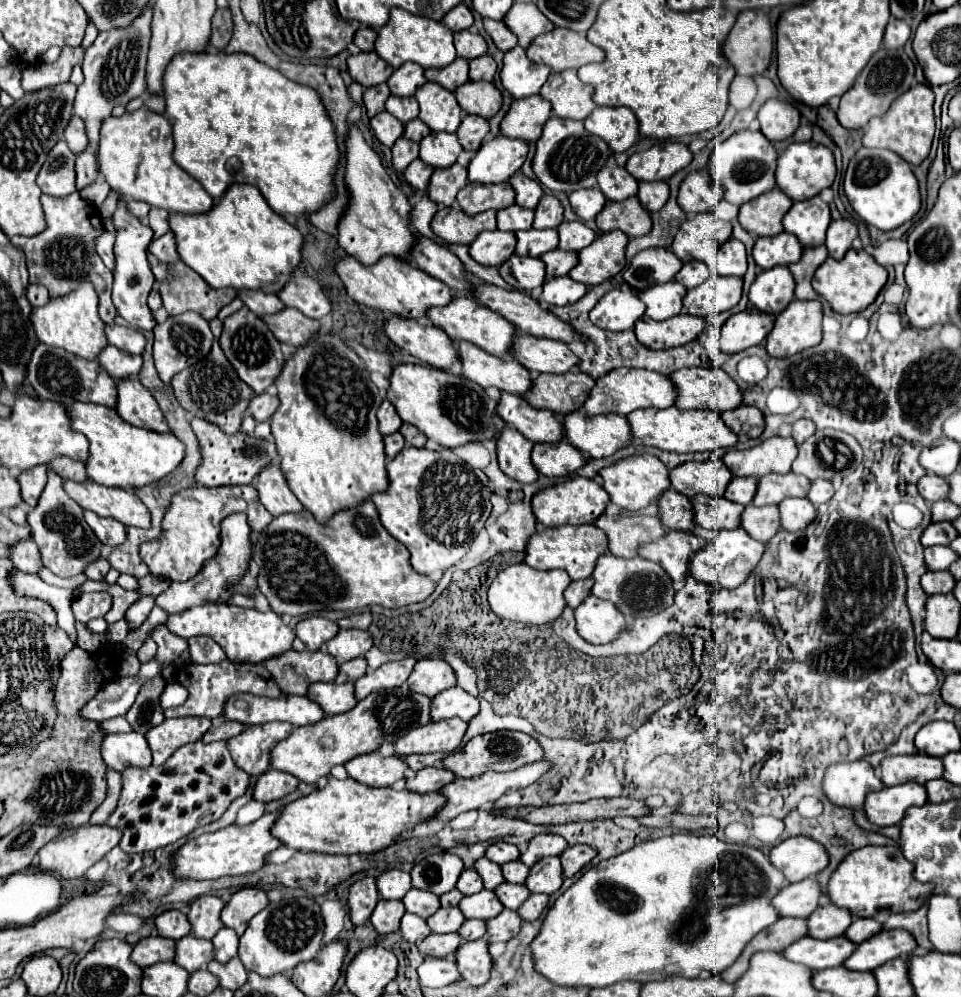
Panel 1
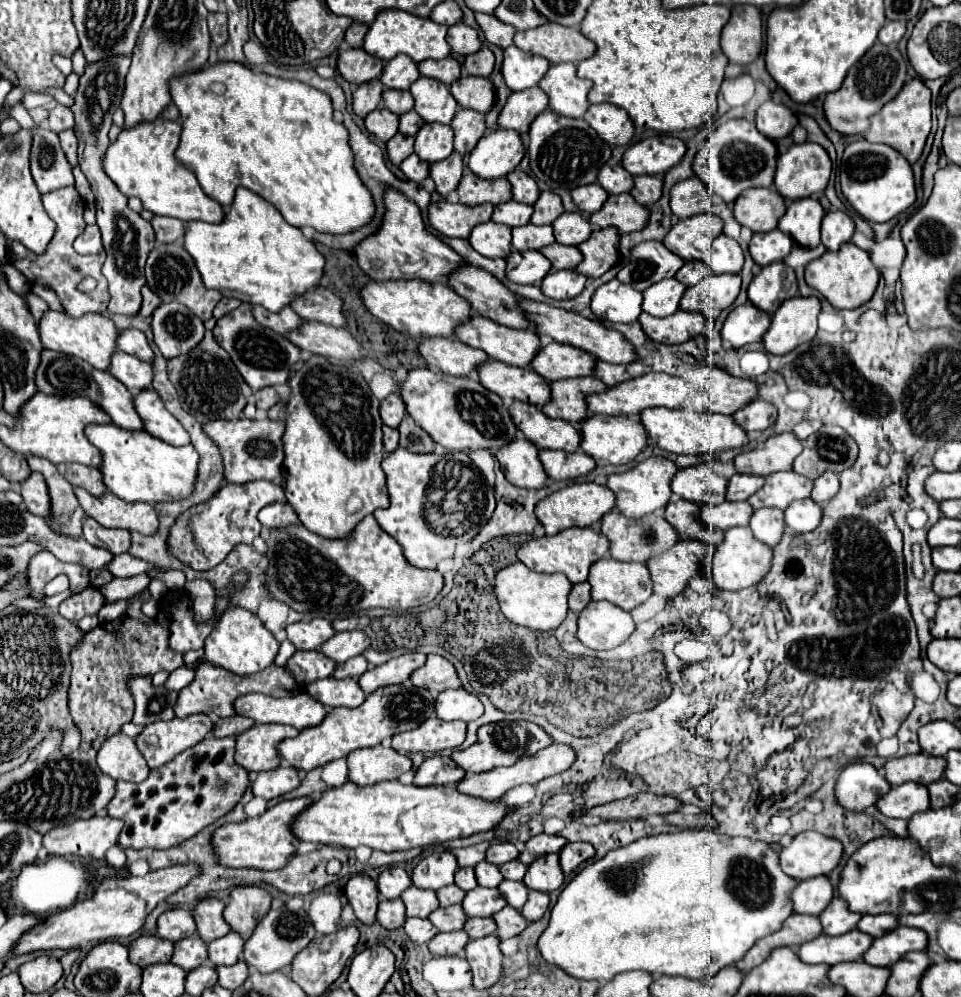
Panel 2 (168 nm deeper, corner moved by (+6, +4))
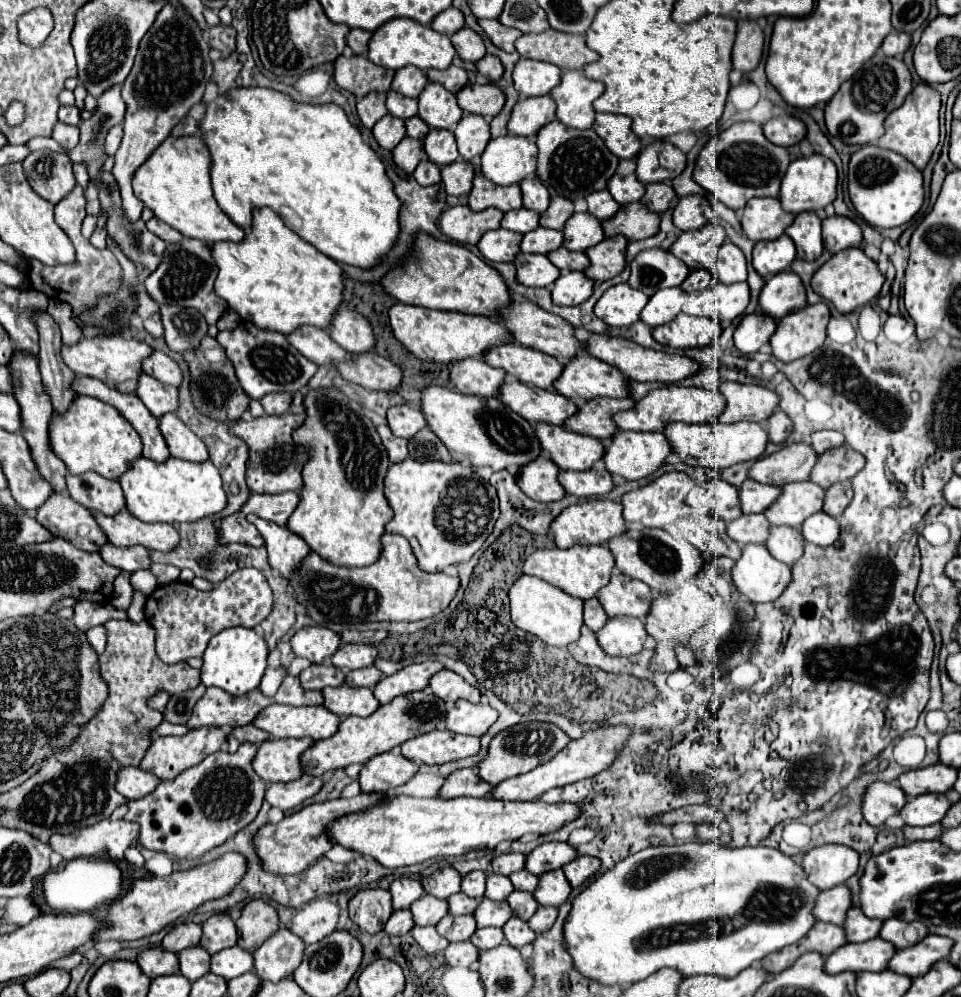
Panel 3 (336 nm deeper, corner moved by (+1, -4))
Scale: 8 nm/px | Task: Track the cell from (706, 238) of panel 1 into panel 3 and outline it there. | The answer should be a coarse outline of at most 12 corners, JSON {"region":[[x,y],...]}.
{"region":[[720,224],[682,232],[670,246],[690,270],[716,272]]}

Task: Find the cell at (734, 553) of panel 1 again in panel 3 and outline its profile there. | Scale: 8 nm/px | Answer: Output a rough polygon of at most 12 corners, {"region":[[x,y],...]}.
{"region":[[748,544],[732,568],[754,604],[774,602],[790,568],[766,546]]}

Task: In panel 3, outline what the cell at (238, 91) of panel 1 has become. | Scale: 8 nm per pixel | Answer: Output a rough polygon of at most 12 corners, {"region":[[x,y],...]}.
{"region":[[236,88],[200,122],[222,212],[372,270],[400,234],[338,104]]}

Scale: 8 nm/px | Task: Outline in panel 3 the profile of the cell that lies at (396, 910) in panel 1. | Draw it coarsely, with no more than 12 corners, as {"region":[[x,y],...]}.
{"region":[[396,910],[384,930],[390,936],[414,928],[410,910]]}

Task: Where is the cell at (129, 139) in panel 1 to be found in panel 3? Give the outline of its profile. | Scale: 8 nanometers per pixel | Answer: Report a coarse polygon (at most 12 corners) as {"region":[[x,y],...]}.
{"region":[[168,136],[134,174],[162,222],[208,246],[244,230],[212,196],[200,136]]}

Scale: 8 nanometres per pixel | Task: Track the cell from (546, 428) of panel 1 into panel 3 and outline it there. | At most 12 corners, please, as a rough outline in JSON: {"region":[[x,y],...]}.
{"region":[[538,424],[542,450],[560,470],[590,470],[600,440]]}

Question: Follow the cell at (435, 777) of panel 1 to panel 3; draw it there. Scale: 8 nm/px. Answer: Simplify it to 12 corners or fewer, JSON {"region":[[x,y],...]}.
{"region":[[474,770],[450,774],[440,798],[472,796],[484,798],[492,786]]}

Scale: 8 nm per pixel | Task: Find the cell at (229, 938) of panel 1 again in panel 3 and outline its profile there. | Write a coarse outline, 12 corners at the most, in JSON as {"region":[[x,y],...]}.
{"region":[[240,946],[212,956],[212,972],[226,980],[250,972],[252,954]]}

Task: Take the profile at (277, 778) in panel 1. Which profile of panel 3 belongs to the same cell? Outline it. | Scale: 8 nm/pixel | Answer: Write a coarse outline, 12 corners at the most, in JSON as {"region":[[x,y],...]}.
{"region":[[322,778],[270,784],[266,802],[286,812],[312,798]]}

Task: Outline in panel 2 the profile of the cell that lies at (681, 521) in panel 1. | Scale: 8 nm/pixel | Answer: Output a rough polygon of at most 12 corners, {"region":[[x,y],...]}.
{"region":[[673,498],[665,520],[681,534],[717,546],[721,530],[701,522],[697,504]]}

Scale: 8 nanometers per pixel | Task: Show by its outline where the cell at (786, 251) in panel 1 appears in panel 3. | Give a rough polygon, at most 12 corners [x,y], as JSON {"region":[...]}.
{"region":[[786,234],[754,246],[752,266],[762,278],[788,270],[796,258]]}

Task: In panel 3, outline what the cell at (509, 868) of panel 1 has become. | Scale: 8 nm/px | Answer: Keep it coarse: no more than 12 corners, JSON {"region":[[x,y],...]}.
{"region":[[528,870],[510,876],[516,890],[534,892],[538,876]]}

